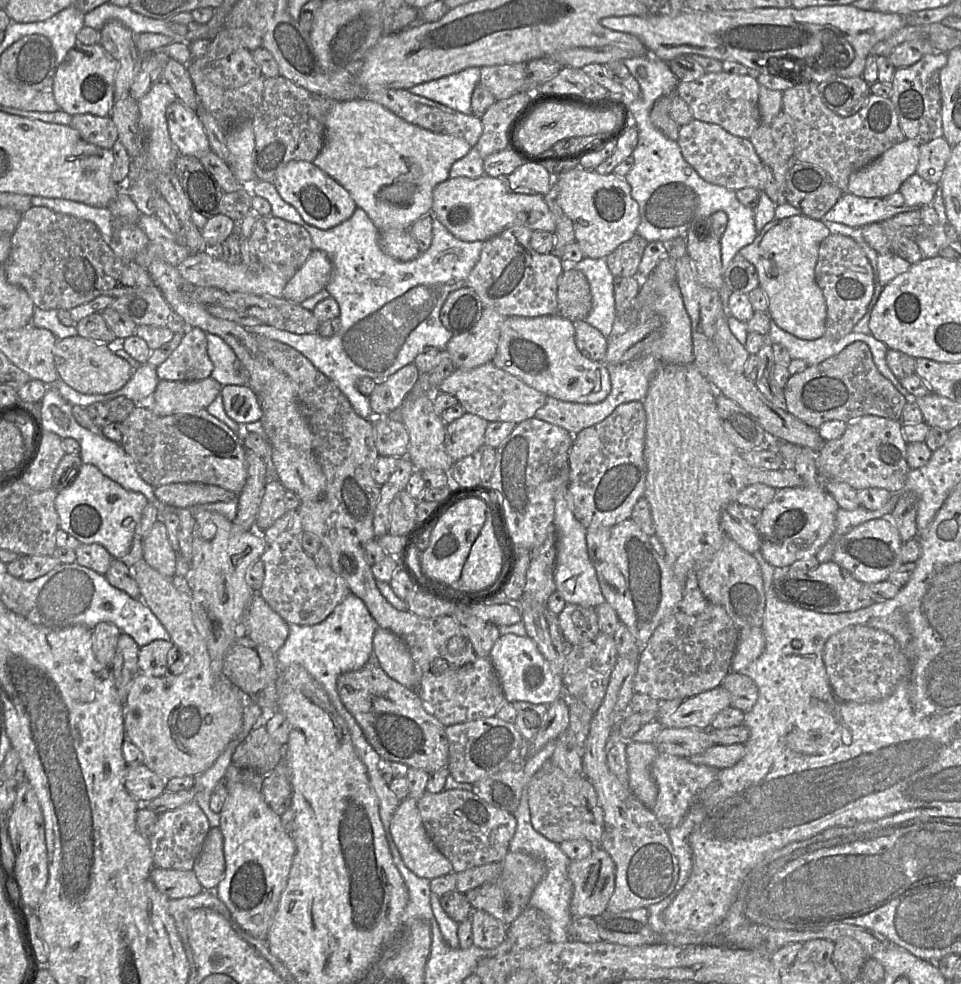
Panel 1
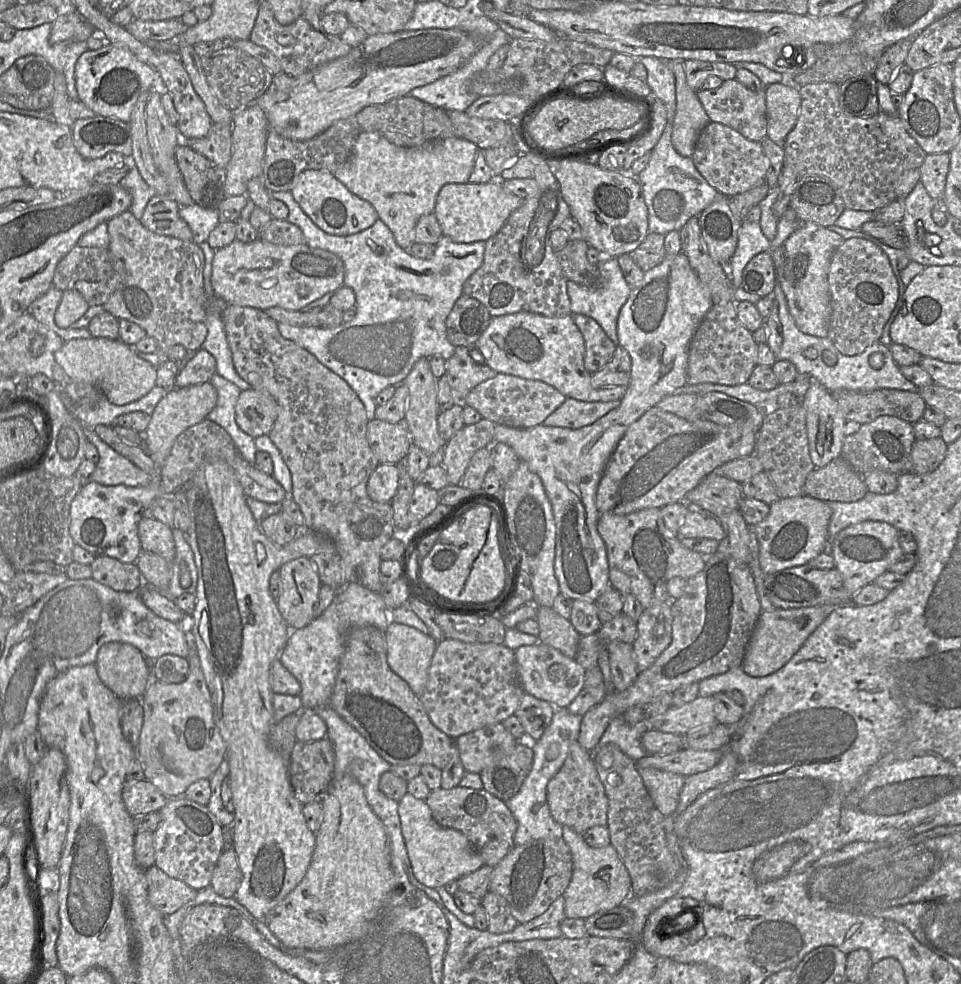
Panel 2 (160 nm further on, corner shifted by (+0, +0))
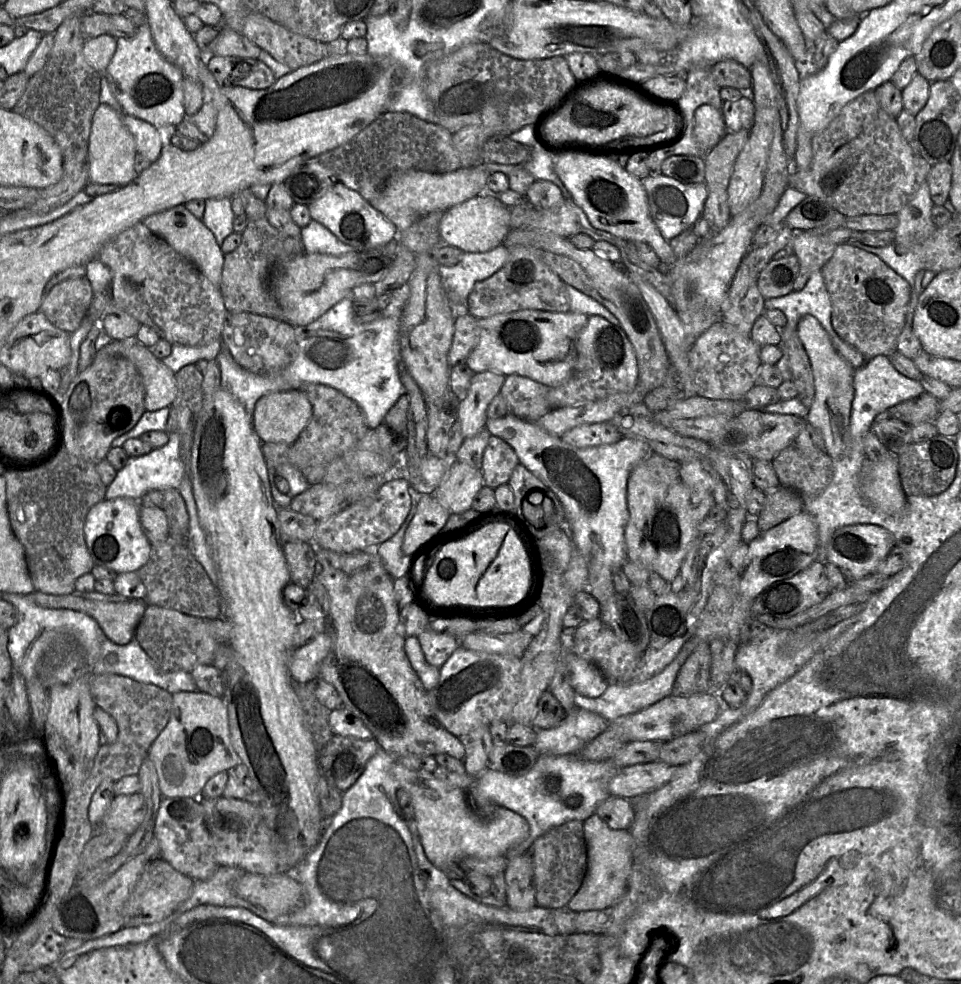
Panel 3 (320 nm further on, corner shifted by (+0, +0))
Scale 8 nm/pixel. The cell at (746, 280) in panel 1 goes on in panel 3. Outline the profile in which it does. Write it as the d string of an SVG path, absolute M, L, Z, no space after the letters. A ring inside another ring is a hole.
M795 254L774 258L757 276L757 287L764 299L777 298L794 292L794 283L800 272Z

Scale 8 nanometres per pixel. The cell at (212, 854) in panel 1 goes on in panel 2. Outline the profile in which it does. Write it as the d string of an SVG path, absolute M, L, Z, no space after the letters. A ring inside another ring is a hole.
M225 847L214 869L210 886L216 893L234 897L243 880L237 854L233 847Z

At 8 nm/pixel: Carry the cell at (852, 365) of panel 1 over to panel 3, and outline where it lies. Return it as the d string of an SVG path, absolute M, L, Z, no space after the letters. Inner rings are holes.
M929 393L901 402L888 409L891 418L906 423L909 426L925 421L933 421L939 414L939 401Z

